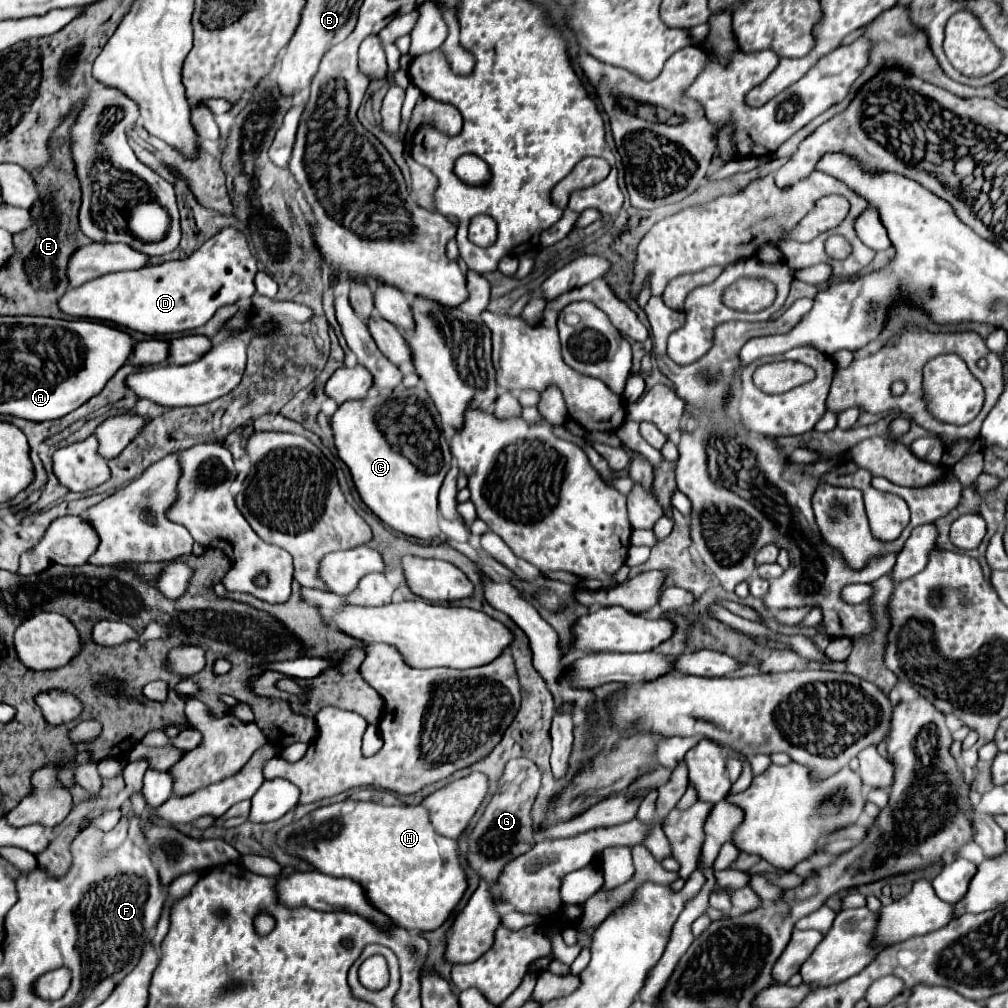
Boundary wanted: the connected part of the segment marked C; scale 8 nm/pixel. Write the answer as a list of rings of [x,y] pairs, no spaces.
[[[423,387],[381,391],[377,397],[345,401],[331,417],[337,455],[349,467],[363,503],[389,527],[417,539],[437,537],[437,495],[451,467],[441,417]]]

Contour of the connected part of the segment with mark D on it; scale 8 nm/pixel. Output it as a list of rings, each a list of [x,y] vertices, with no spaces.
[[[225,227],[187,259],[167,261],[163,265],[147,265],[137,271],[117,271],[95,277],[83,283],[81,287],[65,291],[65,297],[61,297],[57,305],[63,313],[71,317],[109,321],[119,327],[141,331],[145,335],[173,335],[205,325],[215,315],[215,311],[223,305],[237,303],[239,299],[249,299],[255,293],[255,285],[253,285],[255,273],[257,273],[257,259],[249,249],[247,237],[237,227]]]

